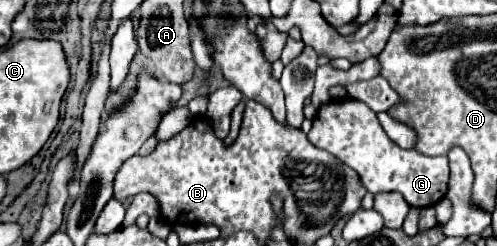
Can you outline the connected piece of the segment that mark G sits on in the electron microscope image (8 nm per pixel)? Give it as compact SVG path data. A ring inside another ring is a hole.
M333 98L331 102L323 104L317 110L317 116L313 118L313 128L307 134L307 138L311 144L317 144L317 148L331 152L343 164L353 168L371 194L399 192L413 208L433 206L447 194L447 156L425 156L417 150L399 148L395 142L389 140L389 136L381 128L377 114L361 100Z

